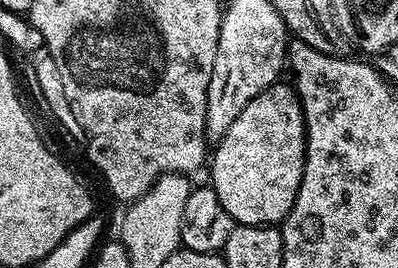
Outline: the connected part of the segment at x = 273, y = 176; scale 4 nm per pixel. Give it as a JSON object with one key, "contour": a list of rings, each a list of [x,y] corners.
{"contour":[[[284,81],[272,83],[238,113],[238,121],[226,129],[226,133],[215,144],[210,155],[210,186],[218,193],[222,209],[230,213],[233,224],[245,227],[270,227],[283,224],[298,197],[304,172],[304,114],[300,108],[300,98],[296,95],[295,86],[284,84]]]}

